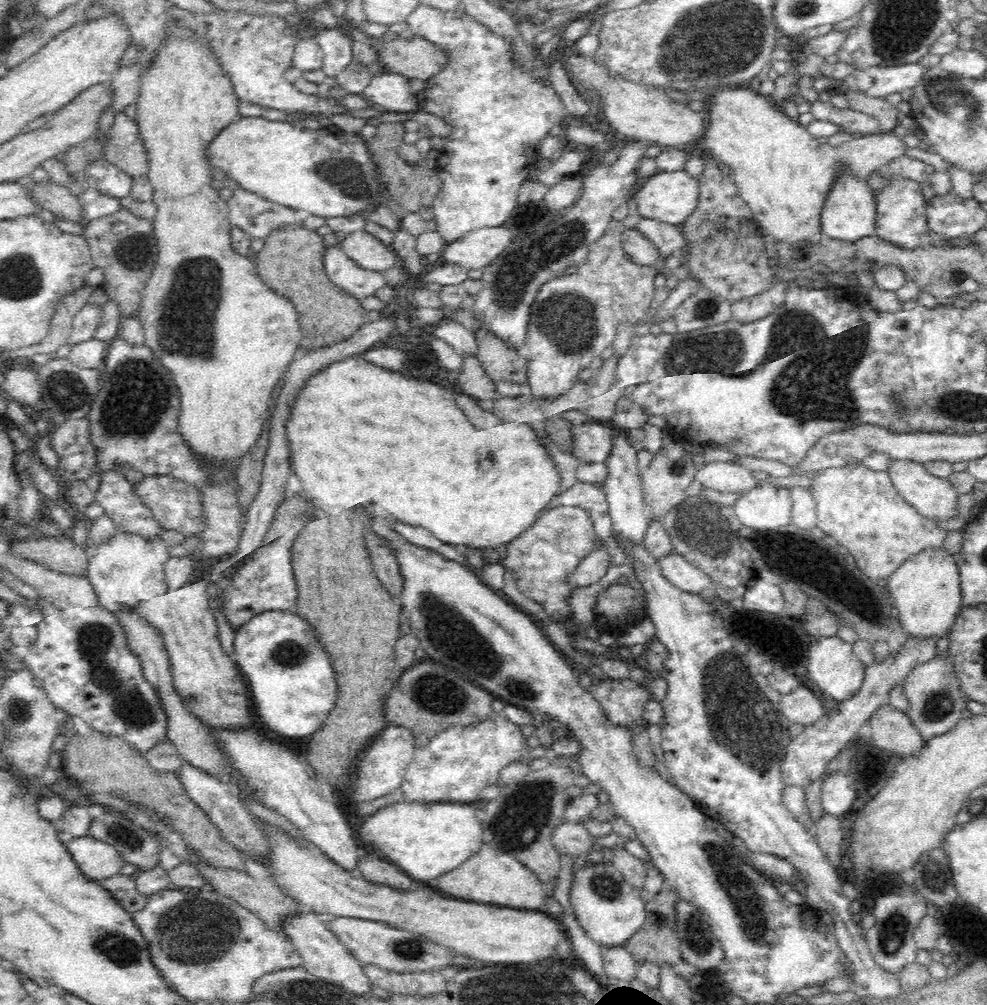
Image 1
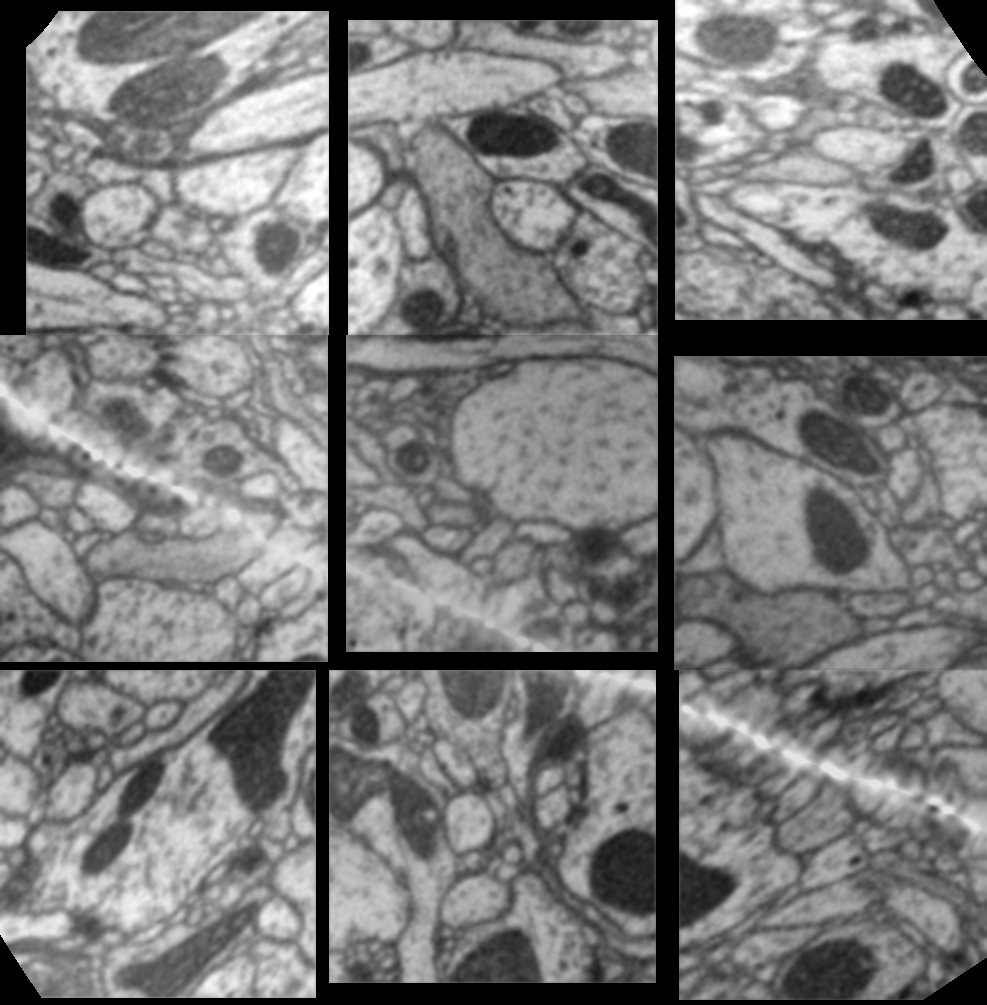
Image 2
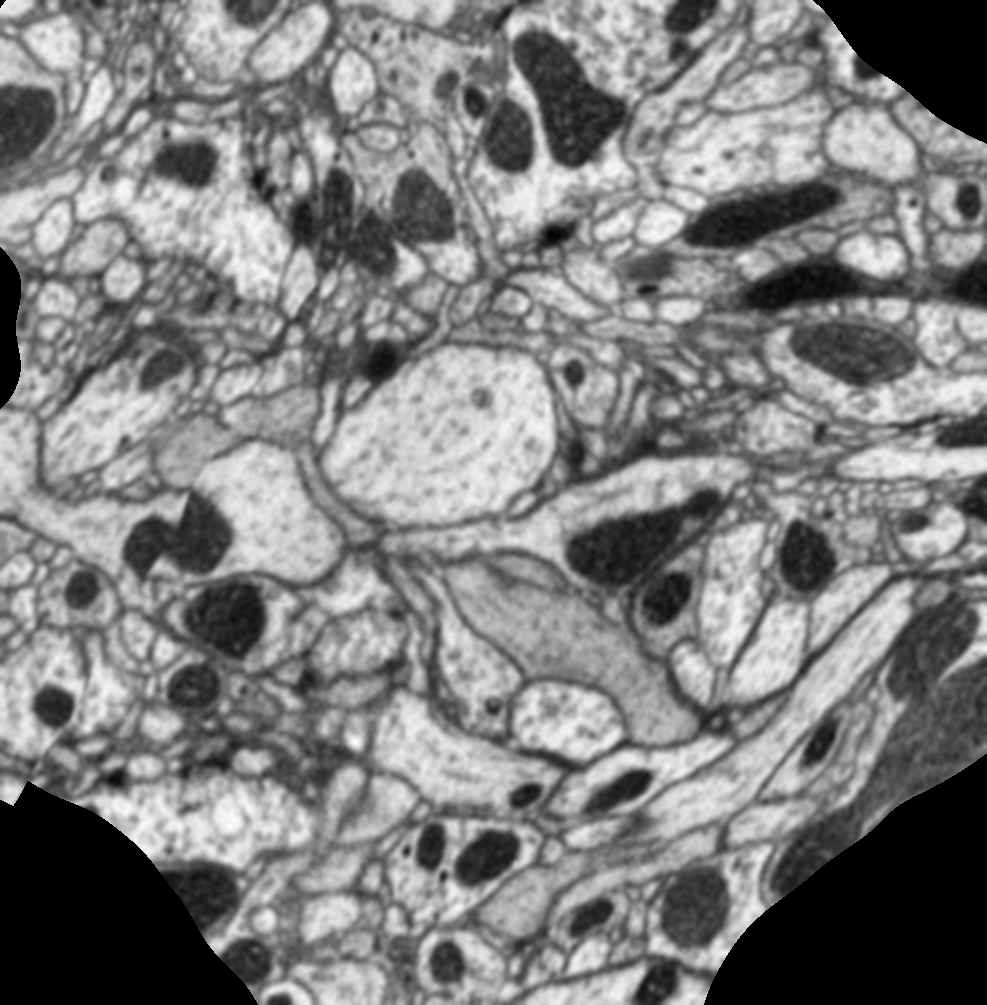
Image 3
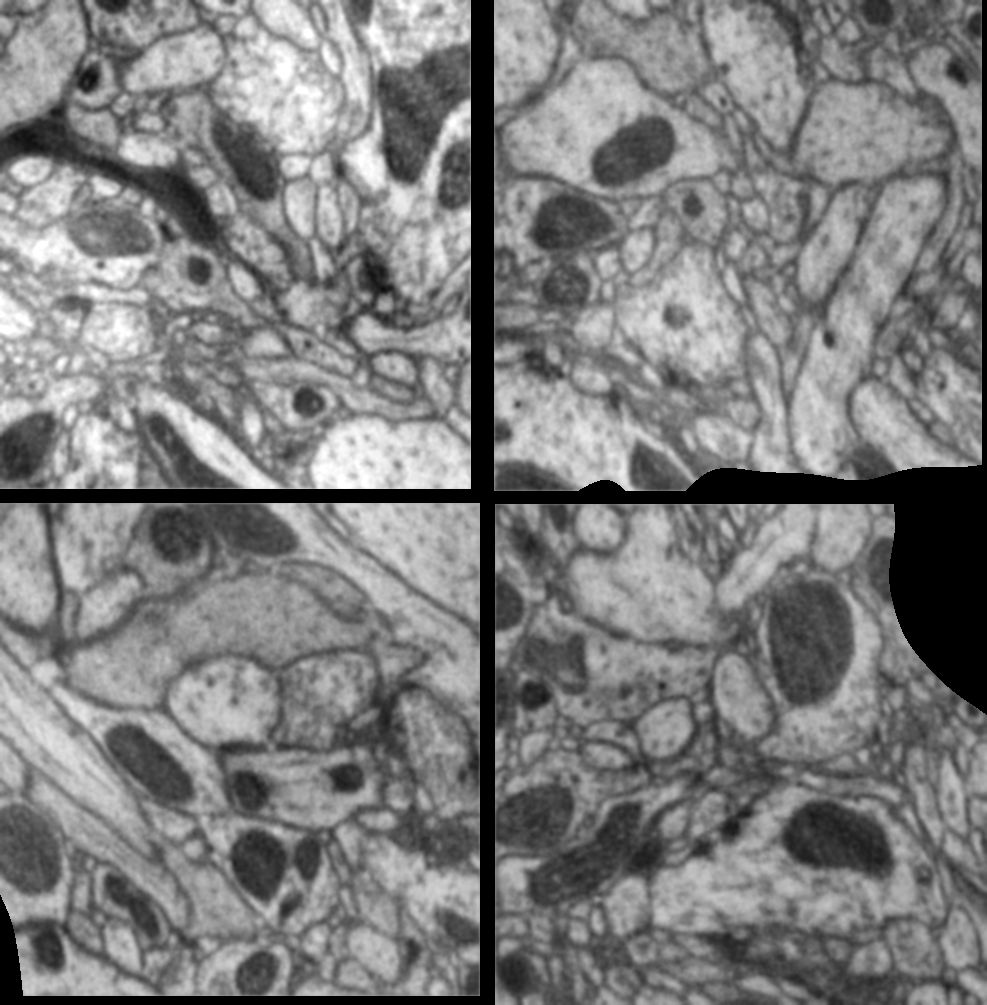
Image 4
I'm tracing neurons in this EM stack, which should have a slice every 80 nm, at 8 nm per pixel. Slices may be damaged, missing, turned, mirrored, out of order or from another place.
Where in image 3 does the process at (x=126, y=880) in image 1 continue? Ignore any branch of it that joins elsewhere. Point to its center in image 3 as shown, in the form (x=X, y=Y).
(x=629, y=950)

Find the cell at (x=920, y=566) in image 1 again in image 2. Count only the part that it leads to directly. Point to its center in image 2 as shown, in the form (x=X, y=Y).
(x=47, y=561)

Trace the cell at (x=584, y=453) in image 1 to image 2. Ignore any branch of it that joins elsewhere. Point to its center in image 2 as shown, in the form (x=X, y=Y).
(x=450, y=540)

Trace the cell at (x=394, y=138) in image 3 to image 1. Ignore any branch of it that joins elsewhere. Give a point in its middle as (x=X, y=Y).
(x=638, y=248)

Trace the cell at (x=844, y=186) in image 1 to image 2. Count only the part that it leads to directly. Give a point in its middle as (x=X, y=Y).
(x=276, y=919)

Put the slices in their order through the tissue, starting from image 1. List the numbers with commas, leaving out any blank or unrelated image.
1, 3, 4, 2

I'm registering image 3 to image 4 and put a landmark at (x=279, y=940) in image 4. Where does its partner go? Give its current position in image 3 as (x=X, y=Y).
(x=438, y=927)

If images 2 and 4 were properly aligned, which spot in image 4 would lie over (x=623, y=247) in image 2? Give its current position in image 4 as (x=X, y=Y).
(x=320, y=736)

